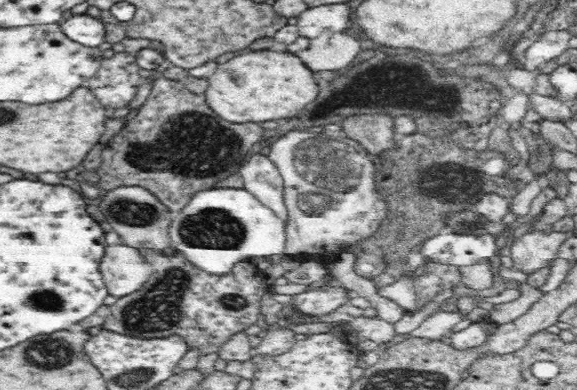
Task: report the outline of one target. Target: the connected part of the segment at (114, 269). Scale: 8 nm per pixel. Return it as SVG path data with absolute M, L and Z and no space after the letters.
M119 244L107 245L100 271L108 294L121 298L139 290L149 280L153 268L140 250Z

